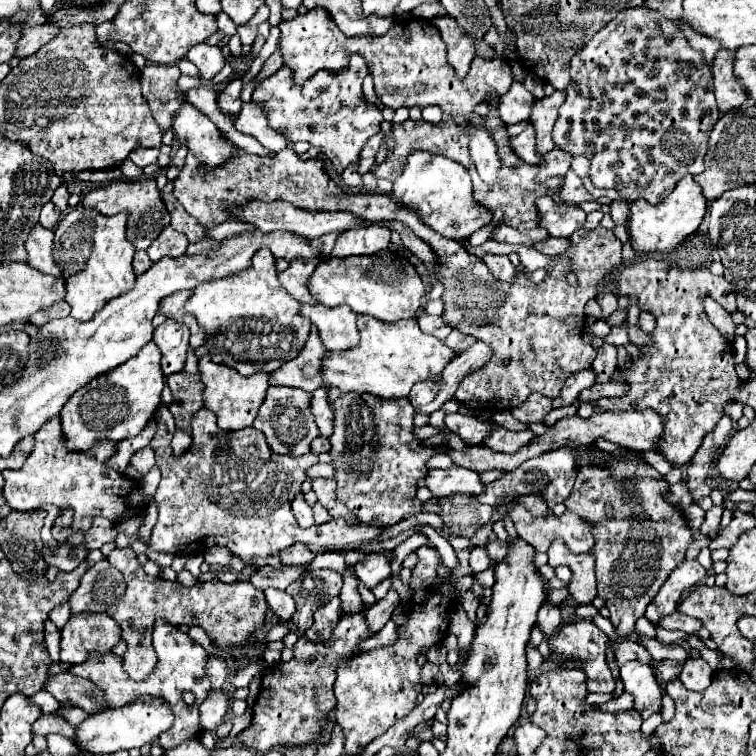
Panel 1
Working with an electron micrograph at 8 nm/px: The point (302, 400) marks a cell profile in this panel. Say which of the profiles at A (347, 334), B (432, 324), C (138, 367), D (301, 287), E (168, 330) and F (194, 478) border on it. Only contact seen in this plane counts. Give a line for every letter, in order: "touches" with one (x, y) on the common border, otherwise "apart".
A: apart
B: apart
C: apart
D: apart
E: apart
F: touches (271, 449)

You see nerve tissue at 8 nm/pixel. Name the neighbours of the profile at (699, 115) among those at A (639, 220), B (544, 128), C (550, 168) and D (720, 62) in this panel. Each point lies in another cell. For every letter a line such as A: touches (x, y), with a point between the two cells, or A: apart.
A: touches (664, 197)
B: touches (557, 118)
C: touches (564, 150)
D: touches (713, 90)

